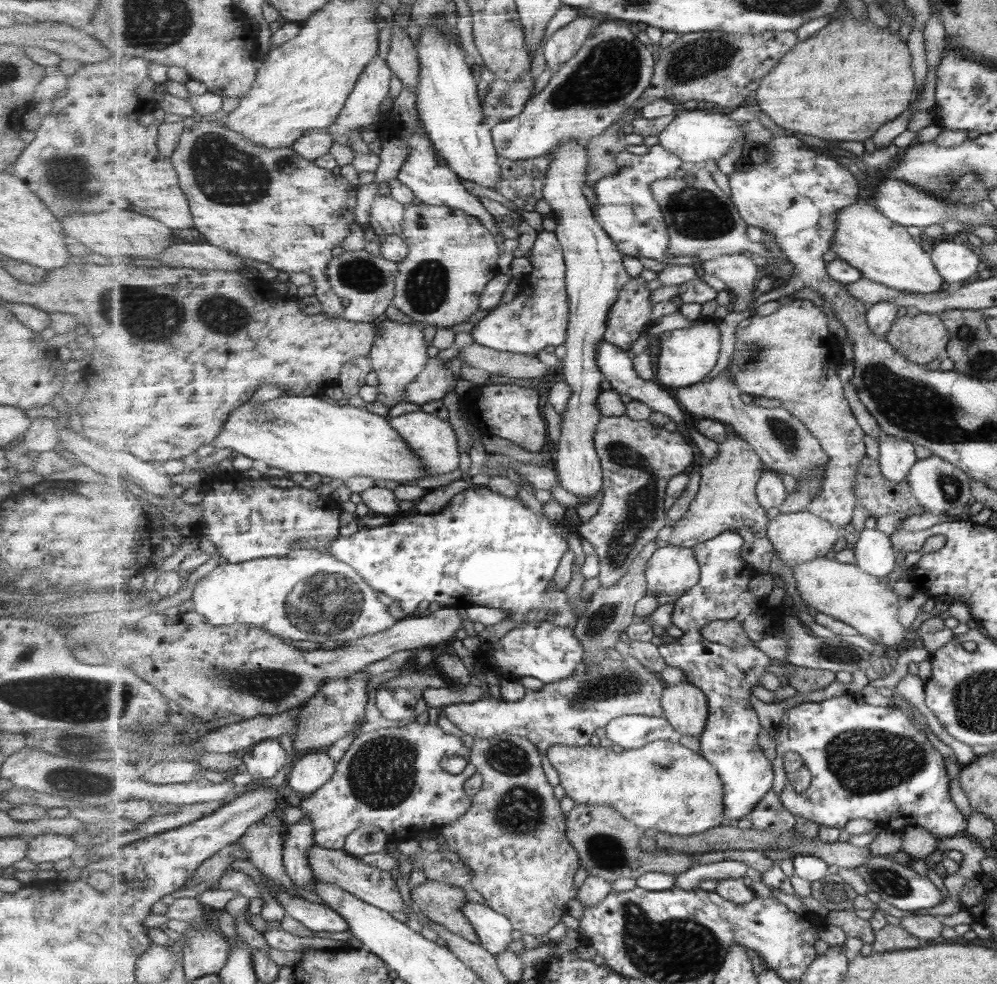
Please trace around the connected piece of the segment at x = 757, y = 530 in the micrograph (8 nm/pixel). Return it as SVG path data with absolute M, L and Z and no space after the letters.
M739 433L728 434L719 448L717 456L700 470L700 489L687 514L677 525L670 526L667 546L693 549L697 544L703 544L725 532L737 532L747 540L749 562L759 568L760 574L769 573L776 549L768 538L770 520L767 518L767 509L761 506L756 493L759 479L766 470L764 461L756 448Z

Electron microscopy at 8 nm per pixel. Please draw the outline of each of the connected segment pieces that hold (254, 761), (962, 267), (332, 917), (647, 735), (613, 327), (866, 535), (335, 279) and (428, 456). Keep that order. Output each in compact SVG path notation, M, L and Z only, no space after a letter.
M268 738L240 753L254 778L273 778L287 764L287 752L276 738Z
M942 240L933 246L931 253L940 275L949 285L969 280L977 274L981 264L979 254L957 240Z
M279 889L277 902L285 912L311 931L345 932L350 929L348 920L329 905L318 904L295 895L290 890Z
M627 715L612 720L605 727L605 736L619 745L623 750L635 750L647 746L651 741L672 740L679 742L681 733L674 729L674 726L663 716Z
M637 276L631 279L620 292L608 316L605 339L626 351L631 350L631 344L639 340L639 336L646 334L647 327L653 321L651 318L655 301L651 299L652 290L647 288L647 282Z
M863 530L855 545L859 569L877 577L887 577L895 568L895 549L891 536L879 530Z
M367 250L344 251L333 257L327 267L327 274L333 290L342 298L347 299L346 311L342 316L347 320L360 323L373 323L385 310L392 306L396 295L396 280L400 273L400 262L374 256Z
M420 411L405 413L396 417L391 417L390 423L397 429L401 436L411 445L411 448L417 453L424 462L424 468L428 476L437 476L438 474L447 474L459 468L460 448L457 444L457 434L449 421L441 420L435 414L429 414Z

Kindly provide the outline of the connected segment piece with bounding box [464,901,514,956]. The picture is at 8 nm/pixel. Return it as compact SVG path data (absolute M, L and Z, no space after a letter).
M469 901L464 913L476 928L481 944L495 956L505 952L513 942L513 923L508 916L502 915L487 904Z

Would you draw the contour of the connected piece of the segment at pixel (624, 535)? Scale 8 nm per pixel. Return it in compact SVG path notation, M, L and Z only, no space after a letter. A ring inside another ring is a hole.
M627 413L623 416L601 417L595 434L596 451L600 455L604 472L604 491L597 514L578 527L577 534L585 538L595 549L601 562L601 579L603 588L611 588L628 575L637 556L645 547L655 541L661 528L669 526L666 514L666 491L669 481L677 475L687 473L694 466L695 454L689 440L678 431L669 432L656 426L649 419L635 420Z

